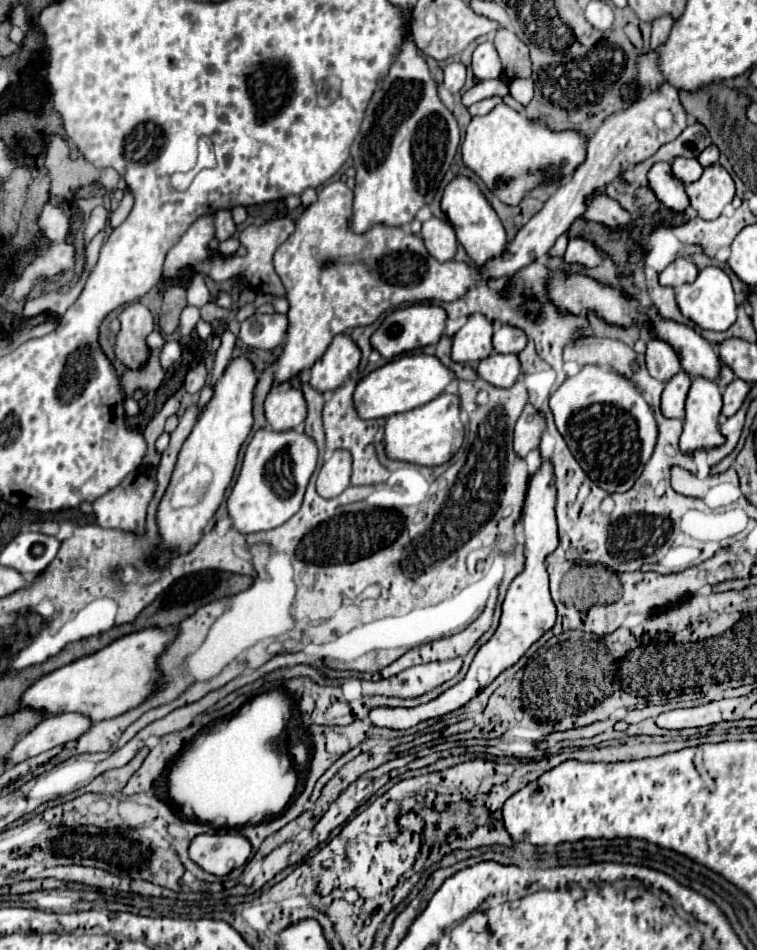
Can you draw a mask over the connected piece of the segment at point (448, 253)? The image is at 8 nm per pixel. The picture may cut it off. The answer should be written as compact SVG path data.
M430 218L422 224L422 232L420 232L428 252L440 260L440 262L446 262L446 260L452 260L456 256L456 250L458 250L458 242L456 242L456 234L454 234L454 228L450 222L444 222L440 218Z

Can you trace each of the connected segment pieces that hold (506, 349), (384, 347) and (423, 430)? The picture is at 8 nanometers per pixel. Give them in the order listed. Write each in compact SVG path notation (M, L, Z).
M502 326L500 330L494 332L492 344L494 344L494 352L518 354L526 346L526 334L514 326Z
M414 304L408 308L398 308L390 312L380 324L380 328L372 334L372 348L390 360L392 356L398 356L402 352L410 352L410 350L436 344L444 332L444 322L446 322L446 312L442 306Z
M440 394L424 406L402 414L392 414L384 420L384 448L390 460L436 468L440 464L446 464L460 450L462 440L464 424L460 422L456 394Z

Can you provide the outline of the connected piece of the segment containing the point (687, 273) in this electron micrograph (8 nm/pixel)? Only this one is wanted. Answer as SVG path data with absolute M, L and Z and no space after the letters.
M676 258L660 272L660 284L678 288L686 282L694 282L698 276L698 268L690 258Z

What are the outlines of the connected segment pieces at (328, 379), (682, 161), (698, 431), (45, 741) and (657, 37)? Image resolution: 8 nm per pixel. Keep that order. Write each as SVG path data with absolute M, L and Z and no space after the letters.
M346 334L334 336L330 348L310 370L310 386L318 392L336 390L360 362L360 348Z
M676 158L672 164L672 172L684 184L692 184L694 180L698 180L702 176L704 168L698 164L696 158Z
M694 378L686 398L684 432L680 436L680 450L684 454L718 448L726 442L718 424L720 410L722 394L718 392L716 382Z
M60 714L52 718L44 718L32 732L22 736L14 748L6 756L6 768L20 764L26 758L38 756L54 746L76 740L82 732L90 728L90 720L80 714Z
M660 16L660 18L656 18L652 22L652 42L650 42L650 48L660 46L668 38L672 24L674 24L672 16Z

